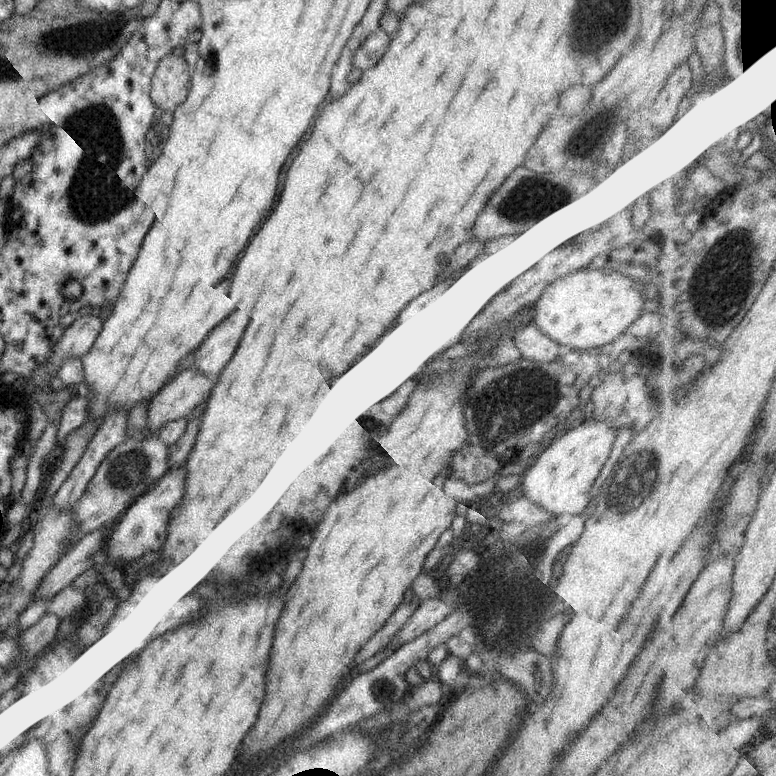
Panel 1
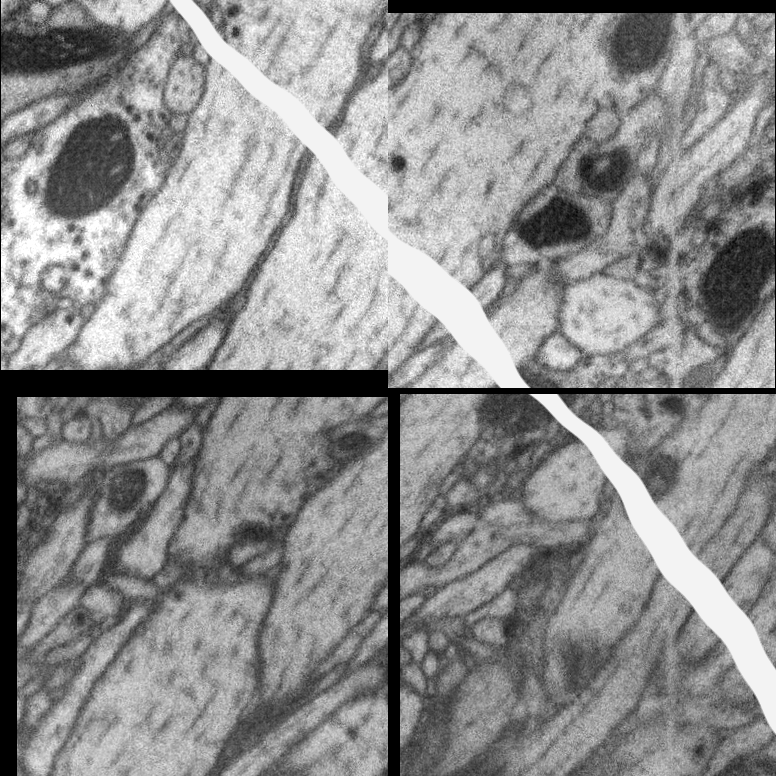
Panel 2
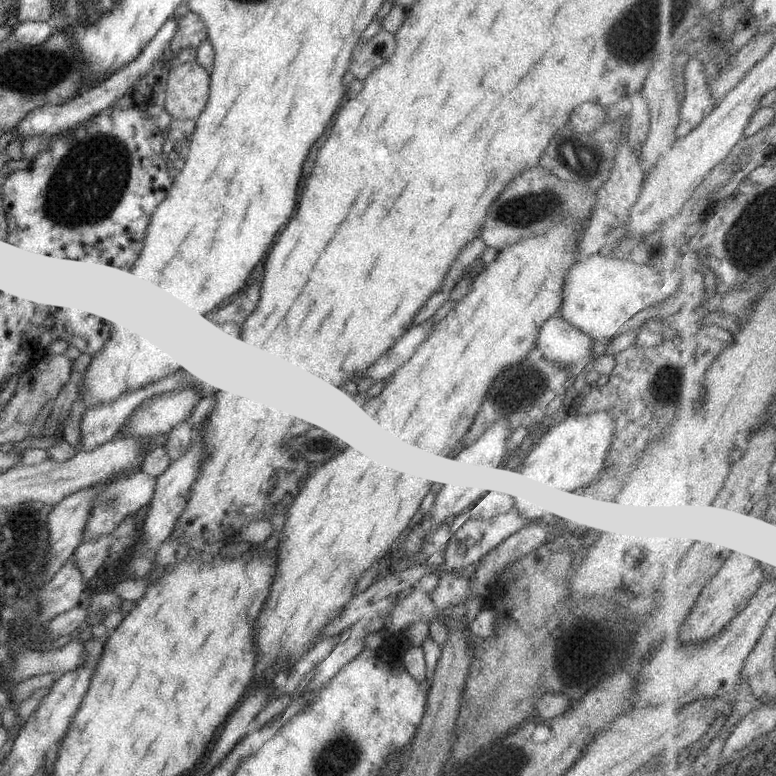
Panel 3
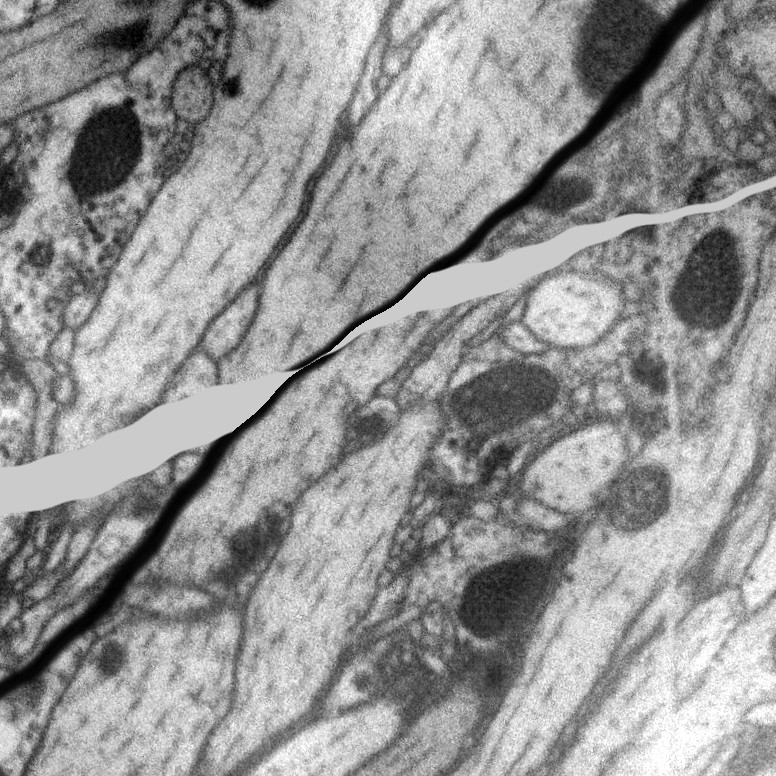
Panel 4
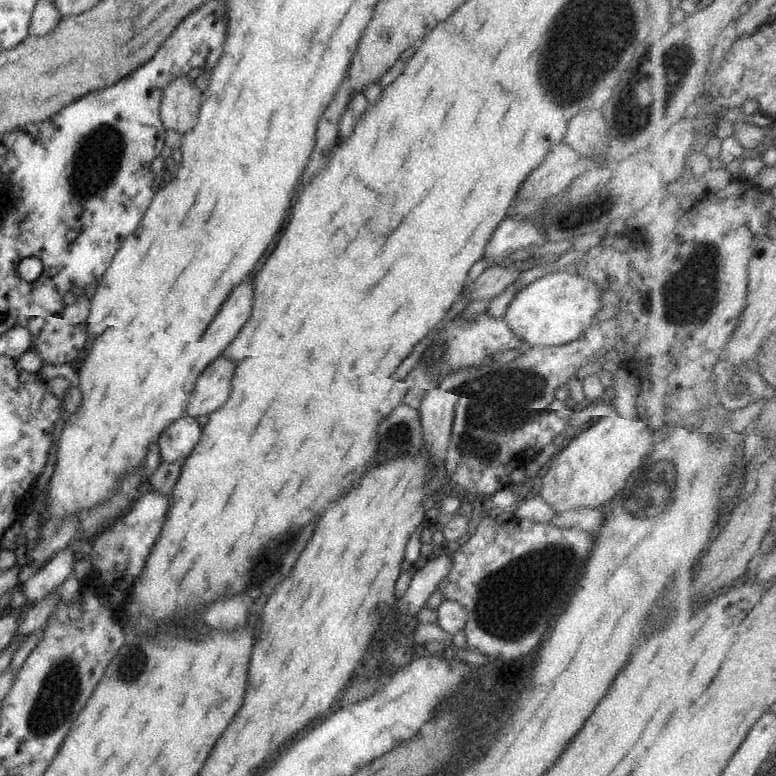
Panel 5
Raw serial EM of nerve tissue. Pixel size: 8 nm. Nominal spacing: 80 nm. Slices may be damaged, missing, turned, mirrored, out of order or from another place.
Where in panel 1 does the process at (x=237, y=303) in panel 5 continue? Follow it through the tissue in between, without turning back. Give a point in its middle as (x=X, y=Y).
(x=211, y=356)

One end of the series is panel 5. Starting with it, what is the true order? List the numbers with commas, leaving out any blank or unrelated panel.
5, 4, 1, 2, 3

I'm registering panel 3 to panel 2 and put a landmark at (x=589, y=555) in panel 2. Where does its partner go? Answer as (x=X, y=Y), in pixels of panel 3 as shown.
(x=589, y=546)

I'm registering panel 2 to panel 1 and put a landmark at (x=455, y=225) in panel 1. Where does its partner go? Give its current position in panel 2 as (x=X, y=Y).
(x=491, y=245)

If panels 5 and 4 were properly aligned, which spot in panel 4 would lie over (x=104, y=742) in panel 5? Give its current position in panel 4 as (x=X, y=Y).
(x=81, y=738)

